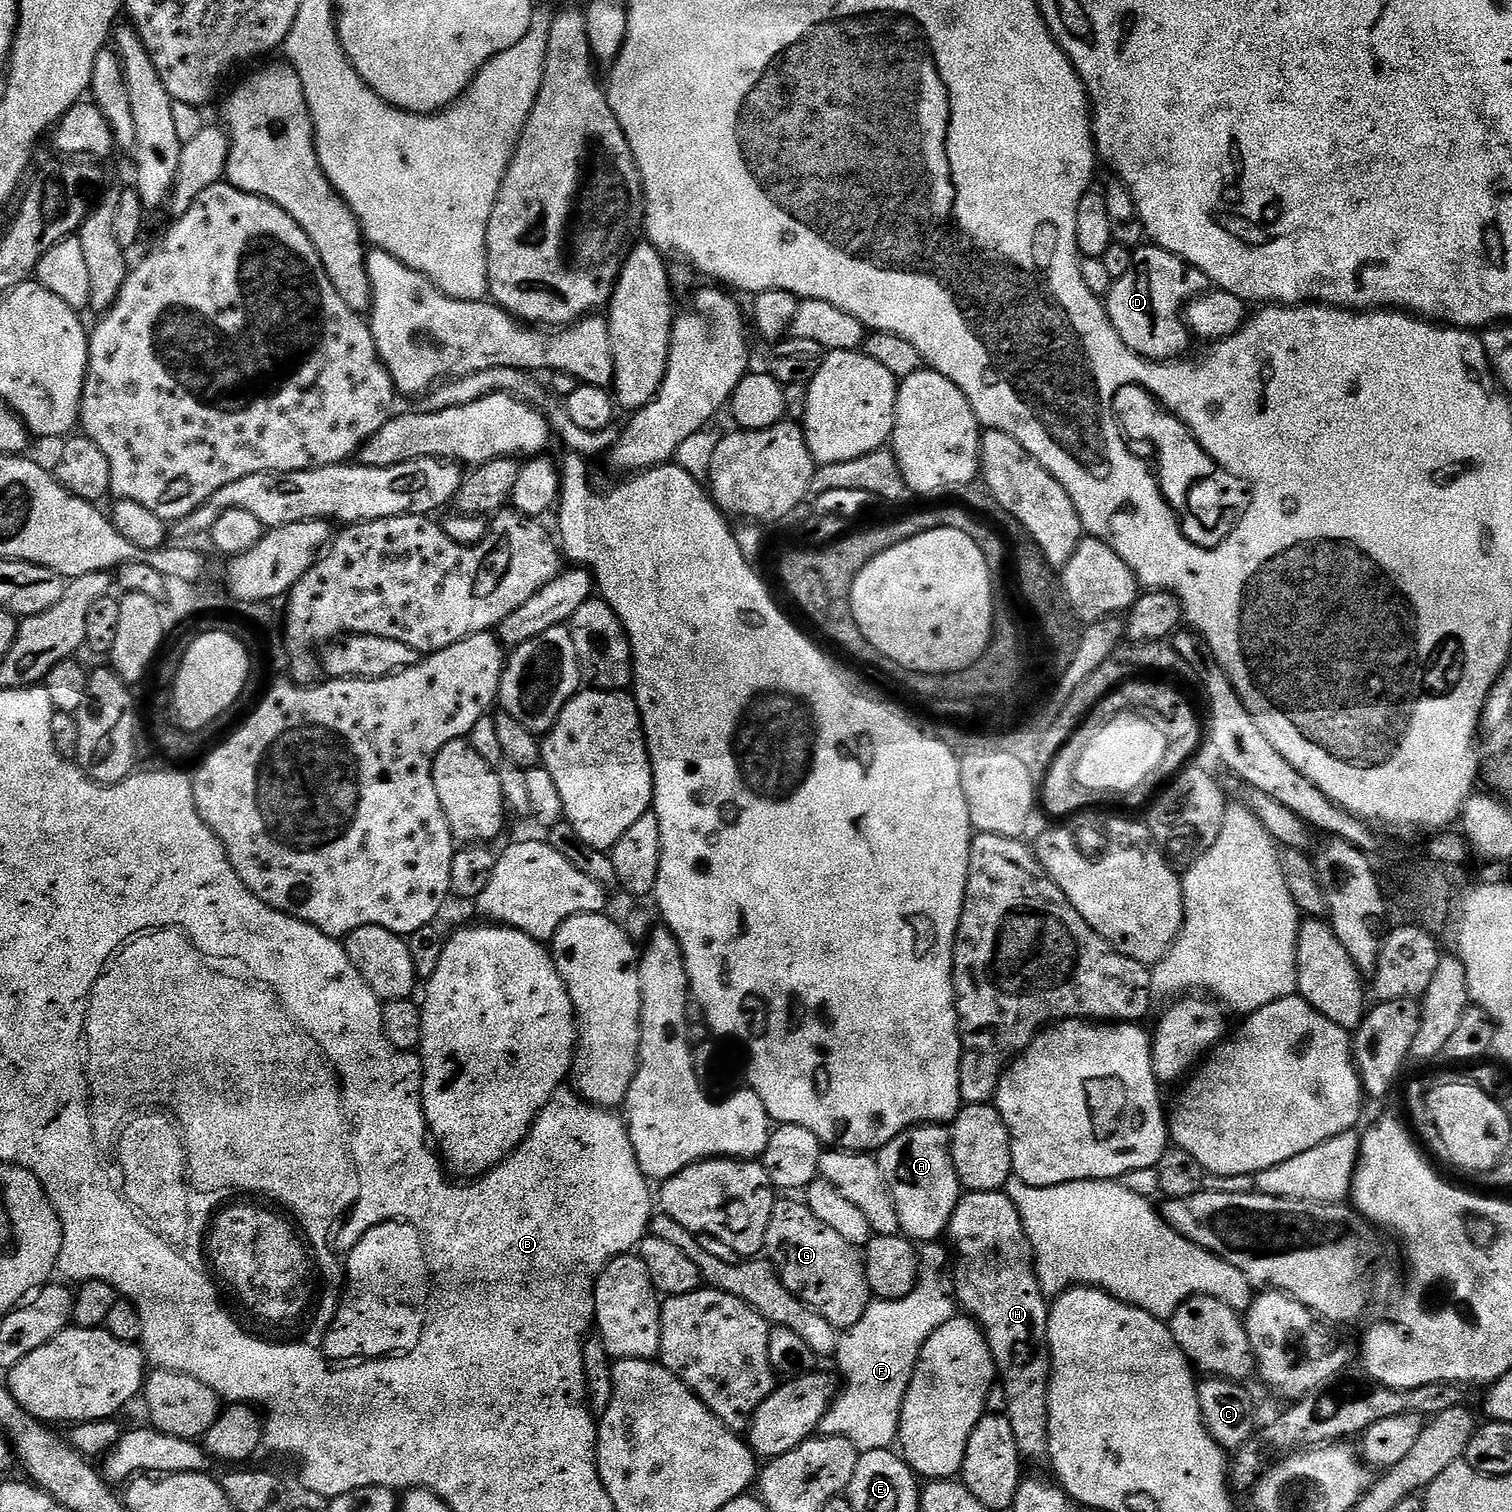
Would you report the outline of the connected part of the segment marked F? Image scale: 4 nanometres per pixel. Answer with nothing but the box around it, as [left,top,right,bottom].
[819,1242,958,1453]

